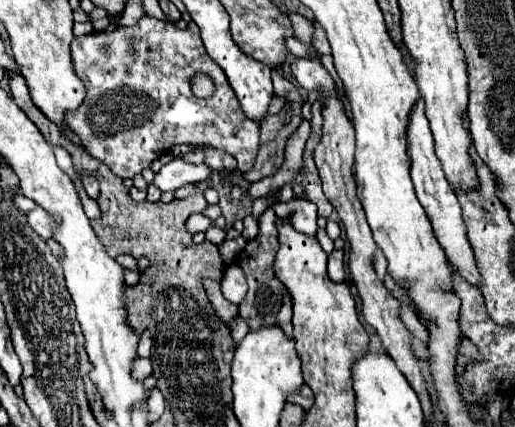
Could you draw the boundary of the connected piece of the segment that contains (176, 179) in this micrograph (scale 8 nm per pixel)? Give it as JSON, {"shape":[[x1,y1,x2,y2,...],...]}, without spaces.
{"shape":[[173,160,169,164,165,164,153,180,153,186,157,186,161,192,175,192,177,188,185,186,185,184,195,184,195,182,203,182,213,174,213,170,205,164,187,164,183,160]]}

